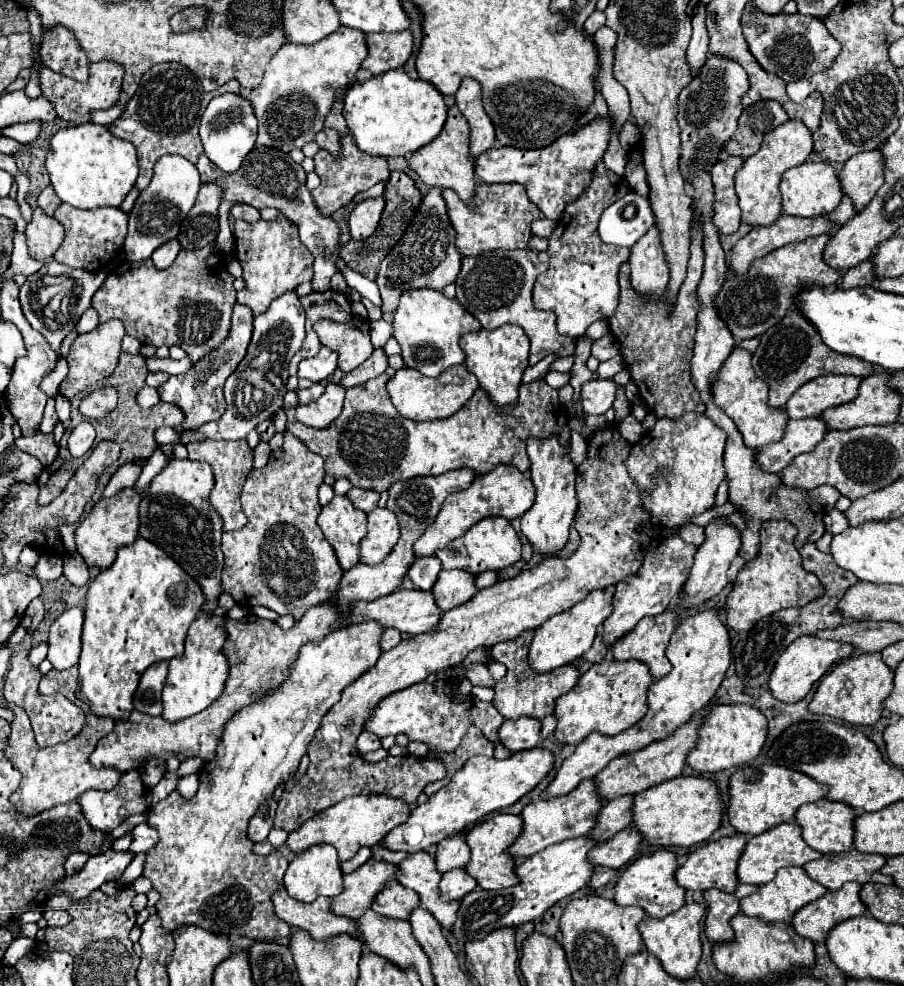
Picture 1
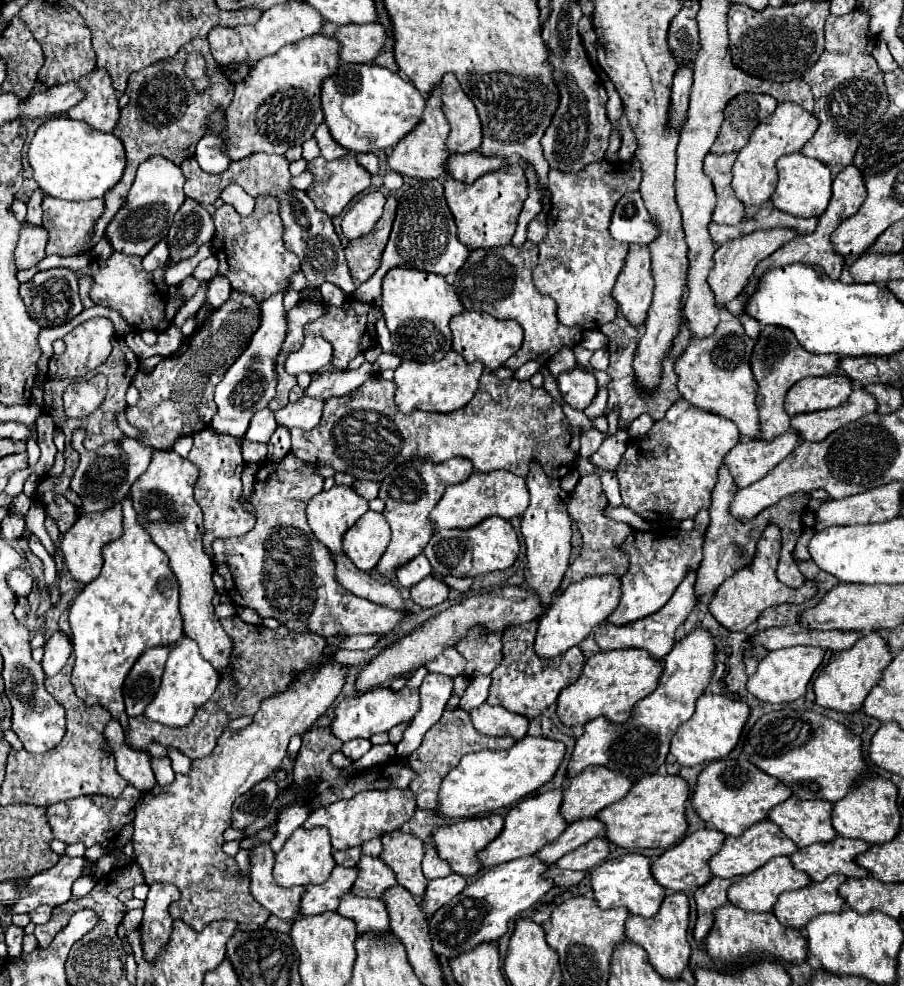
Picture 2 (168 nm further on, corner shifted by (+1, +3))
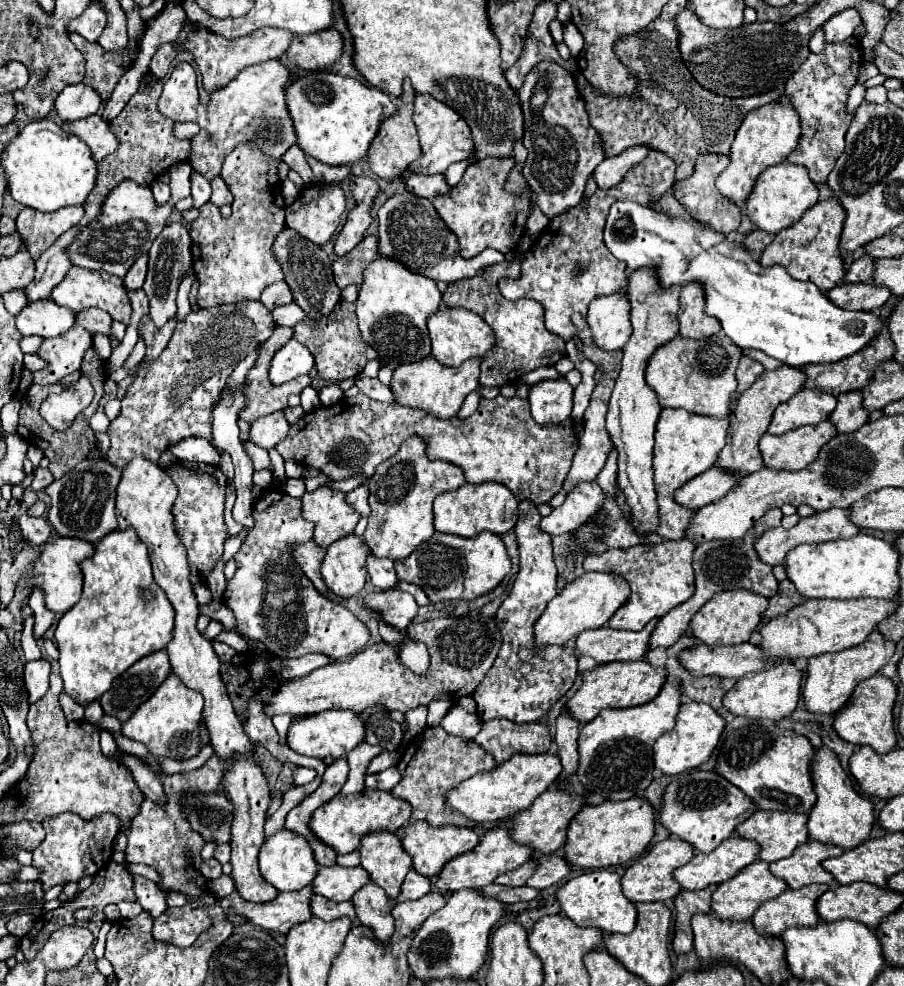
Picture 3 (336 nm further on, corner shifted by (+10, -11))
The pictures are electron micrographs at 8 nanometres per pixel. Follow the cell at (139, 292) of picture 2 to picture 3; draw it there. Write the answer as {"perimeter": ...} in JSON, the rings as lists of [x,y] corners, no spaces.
{"perimeter":[[[74,266],[70,268],[68,276],[52,290],[50,298],[60,304],[60,306],[66,306],[70,308],[72,312],[80,312],[82,308],[100,308],[100,310],[106,310],[112,320],[118,320],[118,322],[124,322],[126,326],[130,324],[130,314],[132,314],[132,306],[130,306],[130,300],[126,296],[126,290],[122,288],[122,280],[104,272],[104,270],[84,270],[80,266]]]}

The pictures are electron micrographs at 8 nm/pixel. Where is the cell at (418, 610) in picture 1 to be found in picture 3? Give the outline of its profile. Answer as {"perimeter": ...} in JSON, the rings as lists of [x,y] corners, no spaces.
{"perimeter":[[[280,486],[264,488],[260,498],[252,506],[252,518],[254,526],[244,540],[240,552],[234,556],[236,560],[236,574],[232,580],[226,582],[224,590],[224,604],[234,612],[236,616],[236,630],[250,638],[258,640],[266,646],[268,652],[280,656],[280,658],[300,658],[304,654],[322,652],[330,658],[346,658],[350,654],[356,654],[362,650],[370,640],[370,630],[364,622],[360,622],[350,610],[346,610],[342,604],[328,600],[322,596],[314,586],[312,580],[296,566],[296,560],[292,558],[292,544],[296,542],[308,542],[312,538],[314,526],[312,522],[302,518],[302,502],[300,498],[288,496]]]}

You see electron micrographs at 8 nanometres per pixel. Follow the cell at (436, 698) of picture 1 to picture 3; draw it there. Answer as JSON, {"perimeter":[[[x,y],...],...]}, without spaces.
{"perimeter":[[[328,710],[328,712],[320,712],[320,714],[312,714],[304,720],[298,720],[294,724],[290,724],[288,728],[288,746],[304,756],[312,756],[312,758],[342,758],[348,752],[352,752],[352,748],[356,748],[356,744],[364,742],[364,722],[368,722],[368,718],[364,718],[362,714],[352,714],[352,710]]]}

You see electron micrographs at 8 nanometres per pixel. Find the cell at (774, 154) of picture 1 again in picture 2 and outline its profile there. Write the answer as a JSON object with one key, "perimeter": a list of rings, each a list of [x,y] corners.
{"perimeter":[[[779,102],[775,112],[763,122],[759,122],[757,128],[751,132],[747,146],[737,152],[731,186],[739,196],[739,200],[747,206],[765,204],[775,188],[775,162],[783,154],[799,152],[815,130],[817,130],[817,120],[811,116],[811,112],[805,112],[805,108],[793,102]]]}

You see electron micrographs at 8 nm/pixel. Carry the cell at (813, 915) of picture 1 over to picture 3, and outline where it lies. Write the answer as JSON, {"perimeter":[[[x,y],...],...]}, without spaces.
{"perimeter":[[[810,884],[800,890],[786,890],[774,900],[764,902],[752,916],[754,928],[764,934],[764,936],[782,936],[784,930],[794,928],[794,926],[816,926],[820,922],[820,916],[816,912],[816,902],[818,898],[828,890],[826,884]]]}

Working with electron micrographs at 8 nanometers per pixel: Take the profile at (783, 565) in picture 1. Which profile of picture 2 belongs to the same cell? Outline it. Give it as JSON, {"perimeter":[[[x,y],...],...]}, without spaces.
{"perimeter":[[[767,526],[767,530],[763,532],[761,540],[757,542],[757,556],[753,560],[751,566],[735,572],[731,578],[727,578],[719,590],[715,592],[713,600],[709,602],[709,612],[713,614],[713,618],[725,626],[731,632],[743,632],[747,630],[763,610],[767,610],[769,606],[775,604],[801,604],[805,600],[809,600],[811,596],[817,594],[817,586],[805,582],[801,588],[789,588],[785,584],[781,584],[775,576],[775,568],[777,568],[777,560],[779,560],[779,550],[781,550],[781,534],[777,526]]]}

